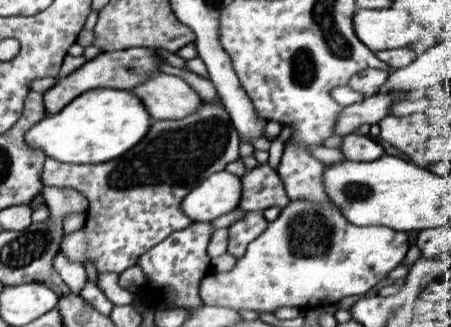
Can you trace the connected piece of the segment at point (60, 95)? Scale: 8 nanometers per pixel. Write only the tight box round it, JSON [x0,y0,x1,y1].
[44,47,158,113]

